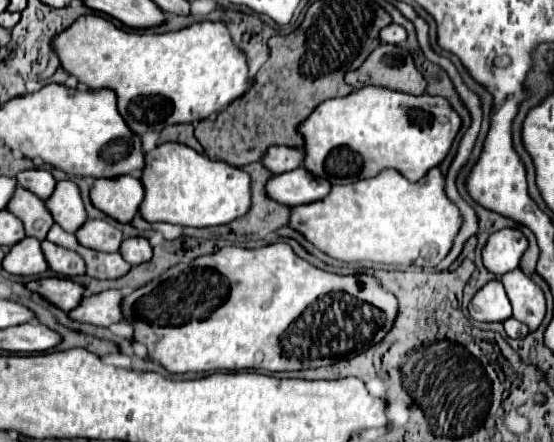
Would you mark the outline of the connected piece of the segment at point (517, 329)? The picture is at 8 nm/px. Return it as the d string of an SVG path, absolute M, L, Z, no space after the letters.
M515 318L505 320L503 326L505 326L505 334L507 334L509 338L525 338L525 336L529 334L529 330L525 328L525 324L521 324L521 322L515 320Z

